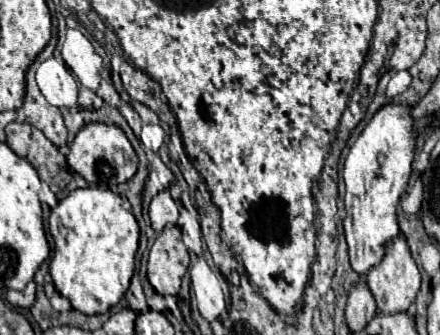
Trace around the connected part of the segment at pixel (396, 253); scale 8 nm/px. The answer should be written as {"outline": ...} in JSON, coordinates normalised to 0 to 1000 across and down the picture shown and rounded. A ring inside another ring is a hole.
{"outline":[[[907,701],[902,719],[893,719],[884,731],[884,743],[875,755],[875,779],[866,779],[866,791],[857,791],[857,803],[843,803],[843,815],[834,827],[834,851],[852,887],[852,904],[857,904],[857,922],[866,928],[866,940],[920,934],[934,916],[934,904],[943,899],[943,887],[952,875],[957,821],[930,755],[930,737],[925,737],[916,701]]]}

